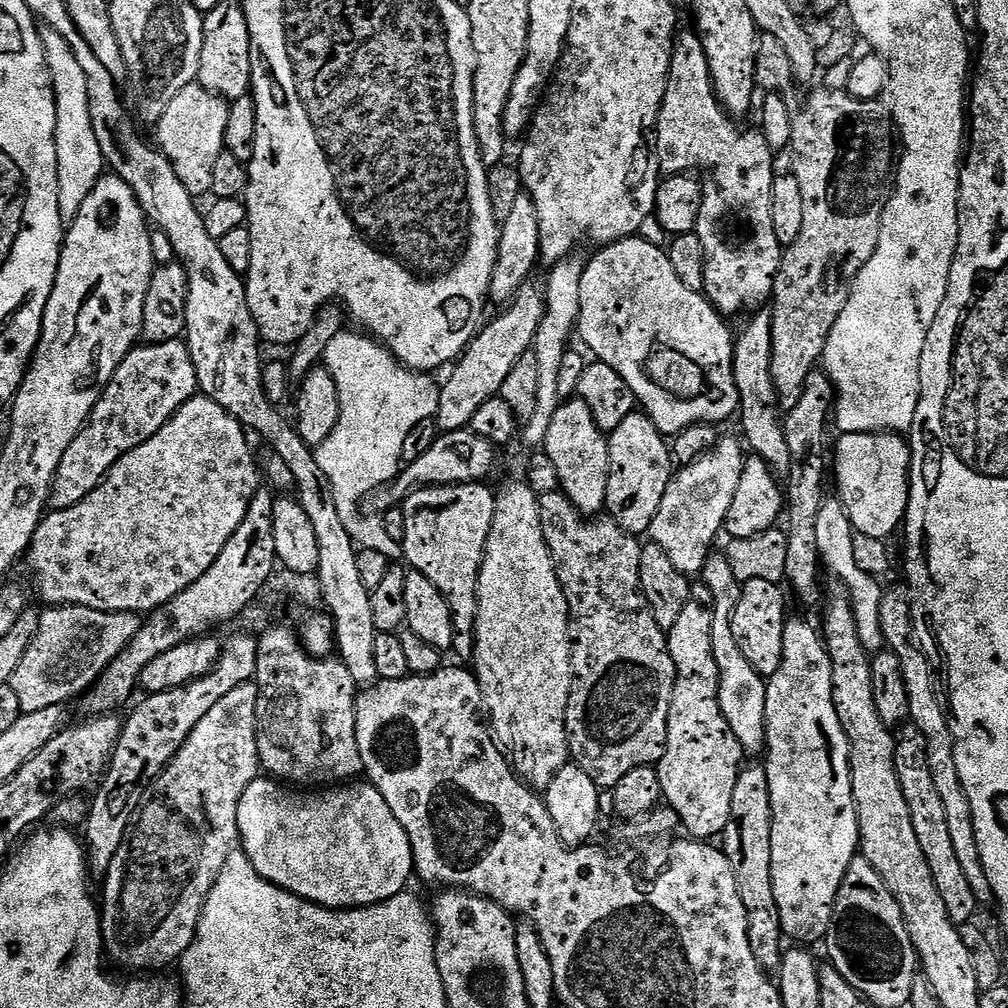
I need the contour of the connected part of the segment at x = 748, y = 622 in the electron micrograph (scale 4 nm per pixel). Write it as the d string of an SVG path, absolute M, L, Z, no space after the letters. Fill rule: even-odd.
M762 578L743 581L738 606L734 610L732 625L734 626L734 638L738 641L738 650L746 654L750 666L758 670L758 674L765 678L771 678L782 666L782 654L784 653L784 592L780 584L766 582Z

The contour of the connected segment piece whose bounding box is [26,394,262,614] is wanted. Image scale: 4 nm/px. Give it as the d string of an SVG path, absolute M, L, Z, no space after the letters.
M197 394L185 402L169 418L166 426L162 426L162 430L158 430L158 434L154 434L154 438L150 438L146 442L142 442L142 446L124 453L120 461L108 471L108 475L105 476L102 483L89 496L82 498L82 502L78 502L66 510L49 511L41 519L40 525L36 527L32 547L27 553L26 561L28 560L29 566L32 567L32 576L36 579L36 592L45 600L43 603L48 606L73 604L103 612L151 614L166 602L170 602L170 598L182 594L182 590L186 590L186 586L190 586L195 580L202 578L202 574L206 574L206 570L210 570L214 558L218 558L218 554L222 554L222 546L226 546L226 542L230 542L234 530L238 530L238 526L242 526L242 518L246 518L246 510L250 506L254 494L262 487L262 472L258 467L258 456L256 460L251 446L248 445L248 439L250 436L244 425L237 422L226 410L222 410L222 406L218 406L218 402L214 402L210 397Z

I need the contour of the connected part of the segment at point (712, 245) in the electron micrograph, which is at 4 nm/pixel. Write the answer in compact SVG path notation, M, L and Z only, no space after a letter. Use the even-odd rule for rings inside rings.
M692 30L681 31L672 45L668 85L660 107L660 117L656 119L654 160L659 171L664 174L692 174L699 170L706 177L703 181L702 210L698 214L696 227L698 238L702 238L702 250L706 254L703 295L711 300L717 312L728 318L739 312L755 313L771 301L782 255L781 244L774 234L772 217L772 183L778 173L778 168L772 165L774 154L763 132L739 132L736 124L737 121L720 107L716 98L716 91L712 88L710 62L699 35Z

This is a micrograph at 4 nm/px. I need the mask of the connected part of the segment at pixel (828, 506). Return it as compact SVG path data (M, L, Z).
M839 498L825 499L822 510L818 514L818 550L820 558L825 569L828 568L845 584L846 595L852 601L852 609L856 611L856 629L859 632L859 640L864 644L865 651L875 654L885 647L884 635L881 632L881 606L885 589L880 588L881 581L877 577L866 574L866 570L861 570L858 566L858 558L856 557L856 537L857 533L852 526L852 519L848 517L844 511L844 503Z

